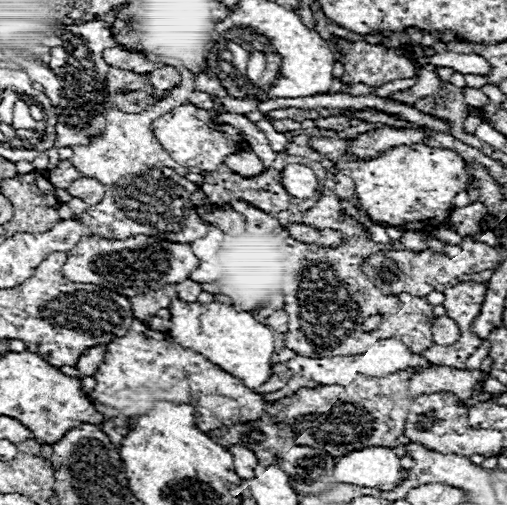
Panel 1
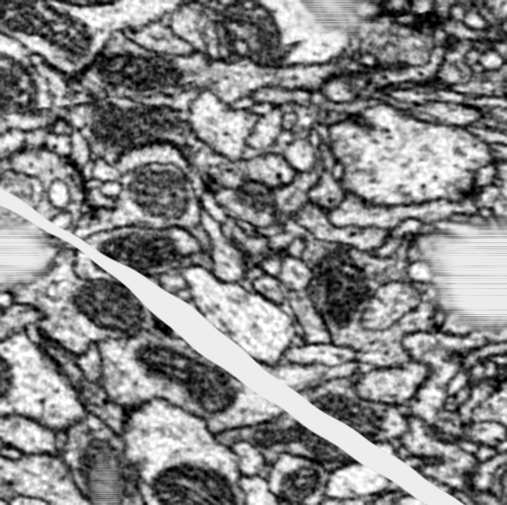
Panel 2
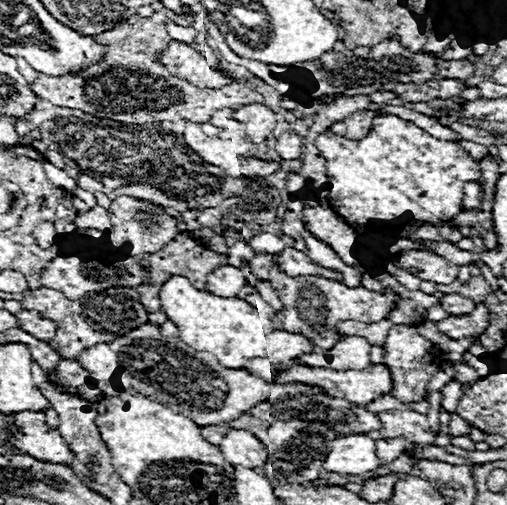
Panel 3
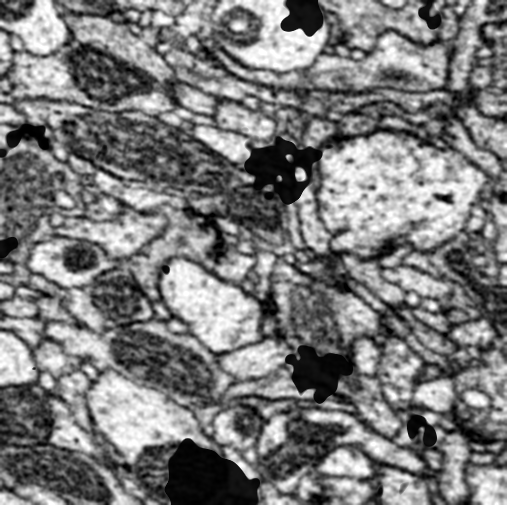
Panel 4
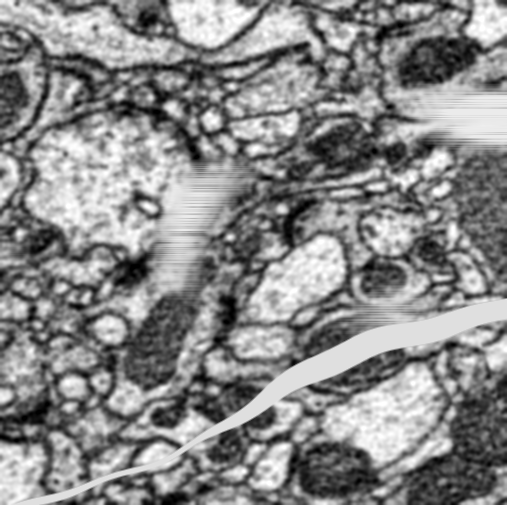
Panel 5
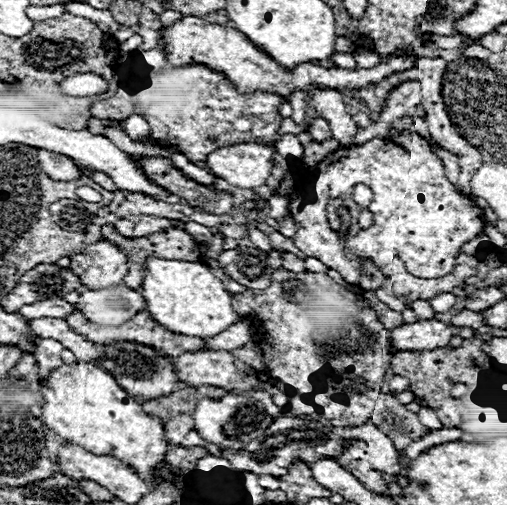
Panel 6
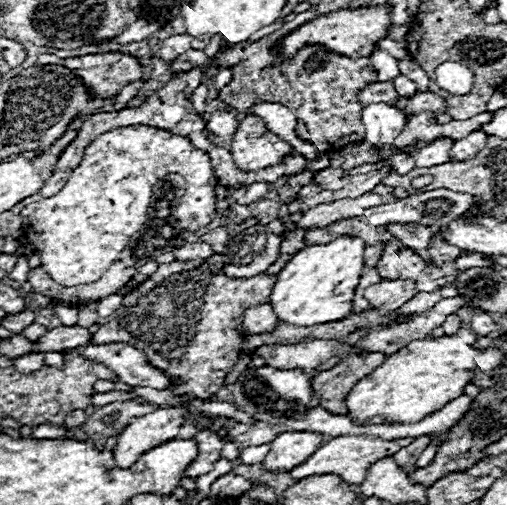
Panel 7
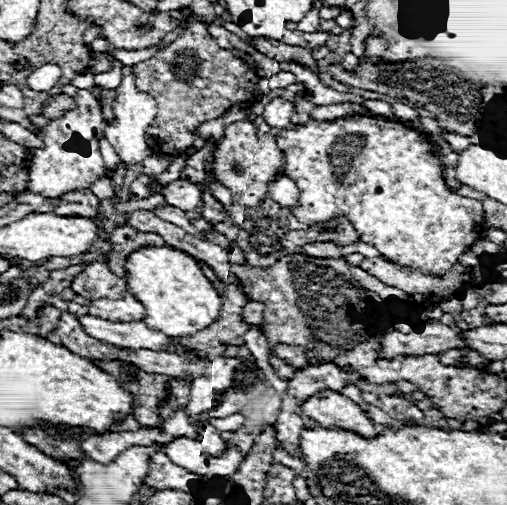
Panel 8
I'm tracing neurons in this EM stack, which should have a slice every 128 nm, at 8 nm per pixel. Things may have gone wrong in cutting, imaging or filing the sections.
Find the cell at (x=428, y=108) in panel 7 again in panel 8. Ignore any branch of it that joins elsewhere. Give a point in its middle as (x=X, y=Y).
(x=58, y=105)

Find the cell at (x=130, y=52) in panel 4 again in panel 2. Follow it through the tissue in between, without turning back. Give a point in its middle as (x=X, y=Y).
(x=127, y=72)

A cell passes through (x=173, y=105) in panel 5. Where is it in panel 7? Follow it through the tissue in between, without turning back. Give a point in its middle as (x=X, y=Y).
(x=198, y=98)

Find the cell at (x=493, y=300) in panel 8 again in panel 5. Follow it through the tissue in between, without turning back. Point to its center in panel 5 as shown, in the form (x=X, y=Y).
(x=27, y=289)

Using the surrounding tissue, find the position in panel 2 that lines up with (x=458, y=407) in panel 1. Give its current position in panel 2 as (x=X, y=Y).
(x=461, y=403)

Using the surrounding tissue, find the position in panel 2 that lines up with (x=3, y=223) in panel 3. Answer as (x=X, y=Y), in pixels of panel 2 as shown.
(x=11, y=221)

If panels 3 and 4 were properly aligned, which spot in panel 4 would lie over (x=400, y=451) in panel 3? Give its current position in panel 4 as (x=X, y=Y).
(x=401, y=459)

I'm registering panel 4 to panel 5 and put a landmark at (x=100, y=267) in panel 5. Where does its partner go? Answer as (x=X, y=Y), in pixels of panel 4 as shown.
(x=394, y=286)

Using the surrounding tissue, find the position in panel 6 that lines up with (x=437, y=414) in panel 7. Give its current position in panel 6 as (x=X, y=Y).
(x=57, y=439)

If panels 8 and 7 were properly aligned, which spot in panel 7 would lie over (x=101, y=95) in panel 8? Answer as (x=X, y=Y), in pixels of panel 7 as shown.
(x=407, y=91)

